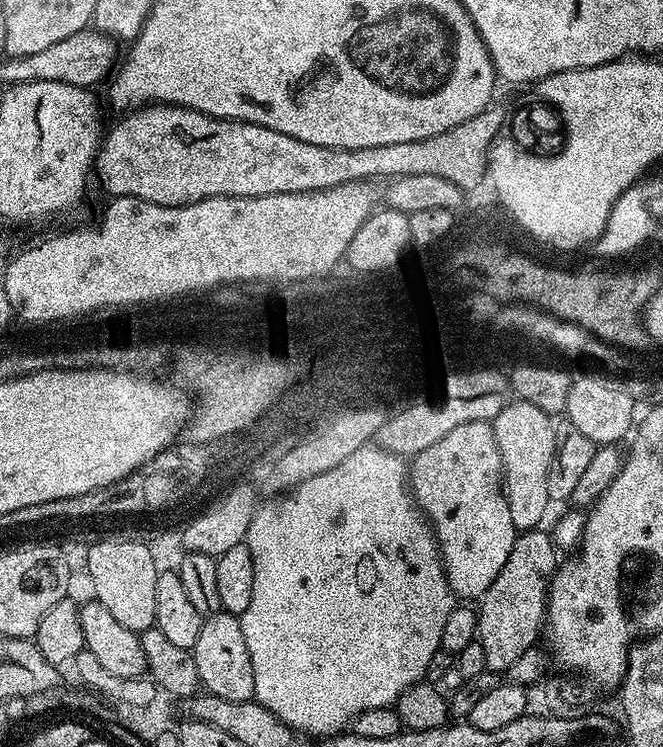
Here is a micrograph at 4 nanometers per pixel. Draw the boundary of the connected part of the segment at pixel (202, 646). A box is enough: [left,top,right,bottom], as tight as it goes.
[190,610,254,702]

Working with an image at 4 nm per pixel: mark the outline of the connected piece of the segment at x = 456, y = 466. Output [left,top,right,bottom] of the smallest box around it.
[410,420,518,602]

